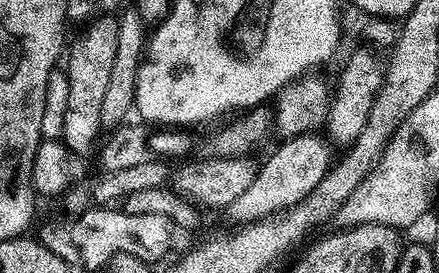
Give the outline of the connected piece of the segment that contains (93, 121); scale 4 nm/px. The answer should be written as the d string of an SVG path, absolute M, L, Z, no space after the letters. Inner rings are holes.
M101 18L93 21L91 26L83 29L84 36L80 36L71 44L66 52L66 71L70 82L70 106L68 107L68 117L64 123L63 144L68 147L73 157L84 156L92 147L97 147L101 139L100 131L100 100L106 98L106 86L108 85L108 75L110 70L114 70L114 46L116 45L116 20L112 18Z

